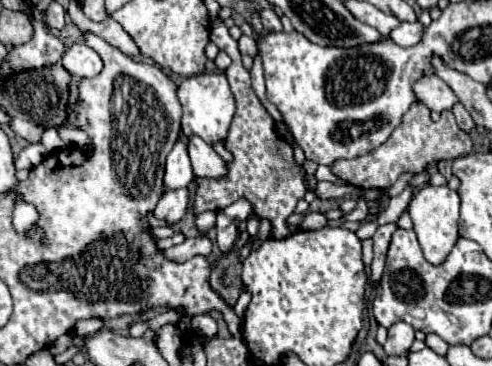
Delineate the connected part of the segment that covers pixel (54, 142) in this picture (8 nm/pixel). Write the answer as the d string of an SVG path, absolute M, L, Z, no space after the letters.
M55 129L44 131L41 143L45 147L47 154L53 154L53 152L60 151L66 147Z

